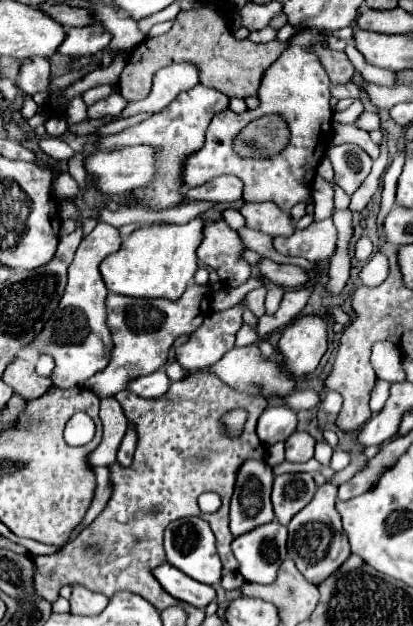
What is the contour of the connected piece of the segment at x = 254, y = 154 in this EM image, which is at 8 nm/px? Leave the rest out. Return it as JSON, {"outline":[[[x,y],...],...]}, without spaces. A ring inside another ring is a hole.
{"outline":[[[268,115],[266,120],[255,119],[250,122],[234,139],[233,149],[241,157],[260,158],[277,155],[289,143],[289,127],[279,115]],[[245,141],[255,141],[259,149],[247,149]]]}

